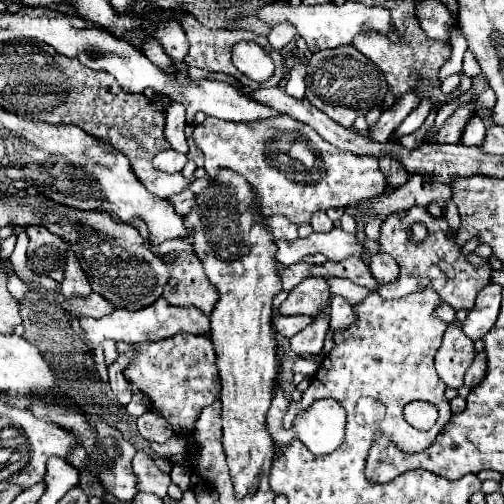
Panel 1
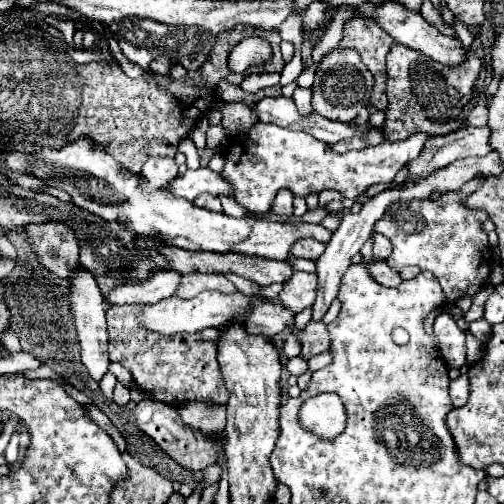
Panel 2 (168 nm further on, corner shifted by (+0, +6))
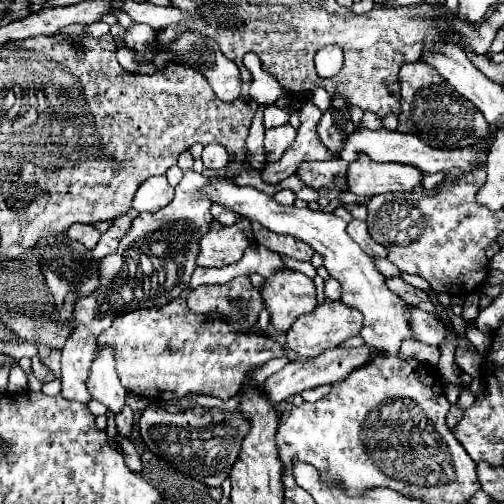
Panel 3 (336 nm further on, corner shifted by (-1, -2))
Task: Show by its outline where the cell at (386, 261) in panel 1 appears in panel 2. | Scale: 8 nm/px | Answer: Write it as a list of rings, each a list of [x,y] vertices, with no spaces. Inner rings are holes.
[[[372,232],[372,244],[374,244],[374,256],[376,258],[388,258],[390,256],[392,244],[386,236],[382,236],[378,232]]]

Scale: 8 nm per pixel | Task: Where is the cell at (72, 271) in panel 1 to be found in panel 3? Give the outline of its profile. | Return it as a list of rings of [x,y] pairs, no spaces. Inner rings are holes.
[[[101,346],[95,350],[93,364],[87,378],[87,388],[91,396],[103,402],[113,414],[117,414],[123,408],[127,392],[117,378],[115,350],[111,346]]]

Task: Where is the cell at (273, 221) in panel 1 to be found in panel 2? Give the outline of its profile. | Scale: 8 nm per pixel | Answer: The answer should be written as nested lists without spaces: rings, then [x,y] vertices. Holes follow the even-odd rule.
[[[278,192],[278,196],[274,198],[274,204],[272,204],[272,212],[274,214],[280,214],[280,216],[292,216],[292,200],[294,200],[294,194],[292,192]]]

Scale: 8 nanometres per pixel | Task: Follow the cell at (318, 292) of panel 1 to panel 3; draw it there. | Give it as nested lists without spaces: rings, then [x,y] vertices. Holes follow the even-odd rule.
[[[295,270],[267,278],[261,296],[277,330],[289,330],[299,316],[313,312],[317,306],[313,280]]]

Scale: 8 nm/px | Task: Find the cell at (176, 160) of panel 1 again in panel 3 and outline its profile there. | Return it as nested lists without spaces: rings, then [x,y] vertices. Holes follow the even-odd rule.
[[[151,176],[139,186],[133,198],[133,208],[139,212],[157,212],[173,200],[173,190],[175,188],[165,176]]]

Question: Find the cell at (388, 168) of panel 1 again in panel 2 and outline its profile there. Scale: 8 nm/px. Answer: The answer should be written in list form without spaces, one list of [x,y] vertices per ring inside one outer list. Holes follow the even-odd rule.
[[[394,44],[388,54],[388,110],[386,110],[386,140],[396,142],[408,138],[416,132],[426,132],[430,136],[450,134],[466,124],[470,112],[470,98],[476,74],[480,72],[483,58],[476,53],[468,53],[466,60],[456,68],[444,68],[440,62],[410,50],[402,44]]]

